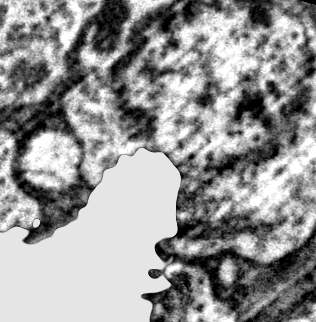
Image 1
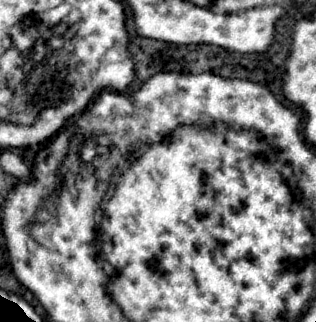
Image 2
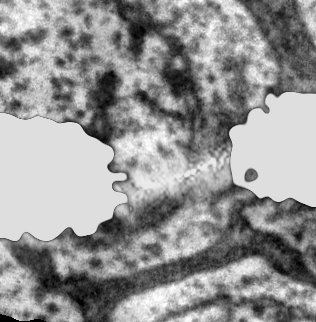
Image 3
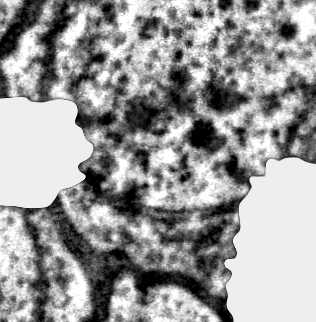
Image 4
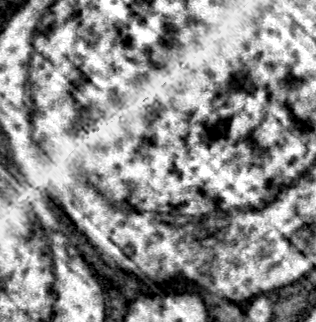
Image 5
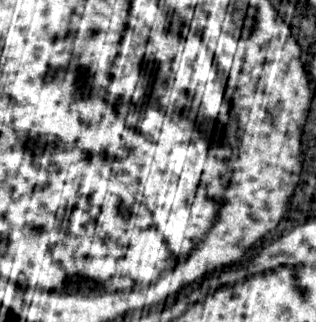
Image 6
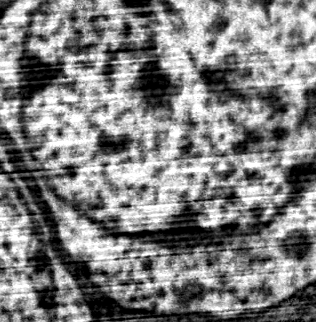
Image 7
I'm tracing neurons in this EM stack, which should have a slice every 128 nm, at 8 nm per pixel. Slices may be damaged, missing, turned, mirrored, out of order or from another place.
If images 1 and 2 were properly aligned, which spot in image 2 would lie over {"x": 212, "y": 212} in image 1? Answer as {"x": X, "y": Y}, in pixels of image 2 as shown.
{"x": 90, "y": 190}

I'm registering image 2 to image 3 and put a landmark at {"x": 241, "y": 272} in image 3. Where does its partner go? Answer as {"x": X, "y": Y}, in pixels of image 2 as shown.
{"x": 148, "y": 25}

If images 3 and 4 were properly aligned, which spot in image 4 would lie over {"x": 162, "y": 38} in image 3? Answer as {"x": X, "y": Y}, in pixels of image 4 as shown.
{"x": 285, "y": 149}

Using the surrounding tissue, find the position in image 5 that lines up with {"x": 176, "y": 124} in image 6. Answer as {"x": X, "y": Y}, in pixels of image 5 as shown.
{"x": 203, "y": 173}

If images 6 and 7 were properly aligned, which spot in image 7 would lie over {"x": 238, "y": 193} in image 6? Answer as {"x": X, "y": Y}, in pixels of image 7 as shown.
{"x": 124, "y": 240}

